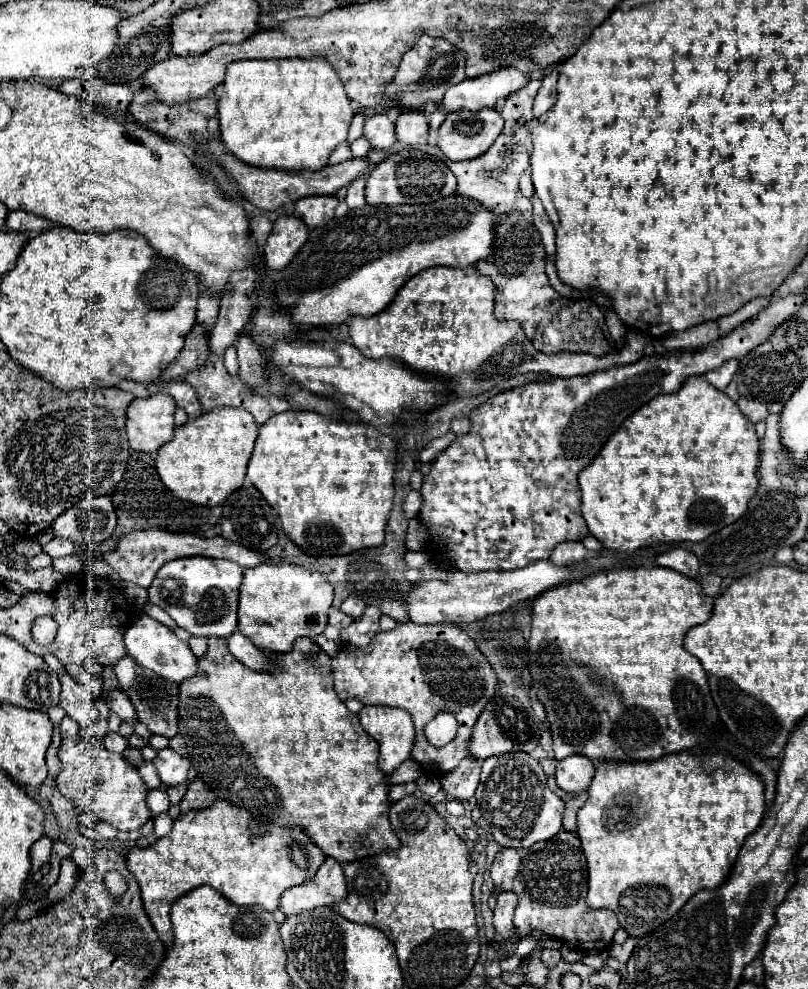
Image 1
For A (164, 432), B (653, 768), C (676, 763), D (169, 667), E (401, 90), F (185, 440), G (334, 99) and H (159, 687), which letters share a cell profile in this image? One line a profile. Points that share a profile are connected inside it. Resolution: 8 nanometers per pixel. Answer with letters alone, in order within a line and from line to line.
A
B C
D
E
F
G
H

